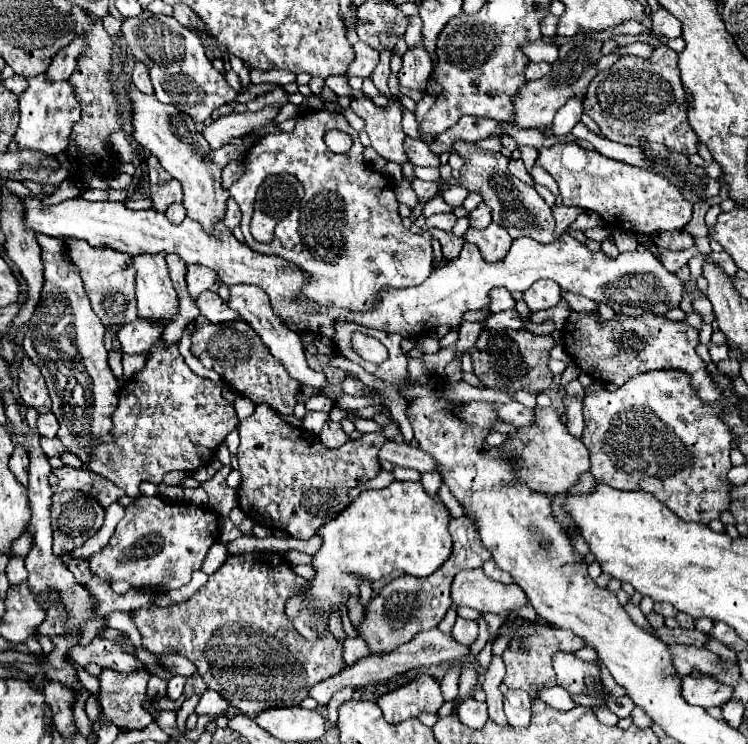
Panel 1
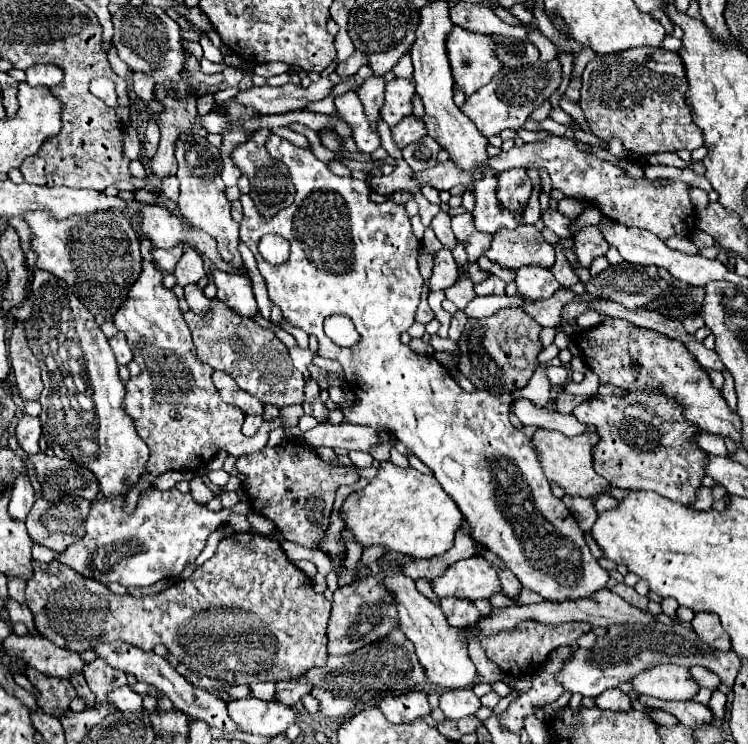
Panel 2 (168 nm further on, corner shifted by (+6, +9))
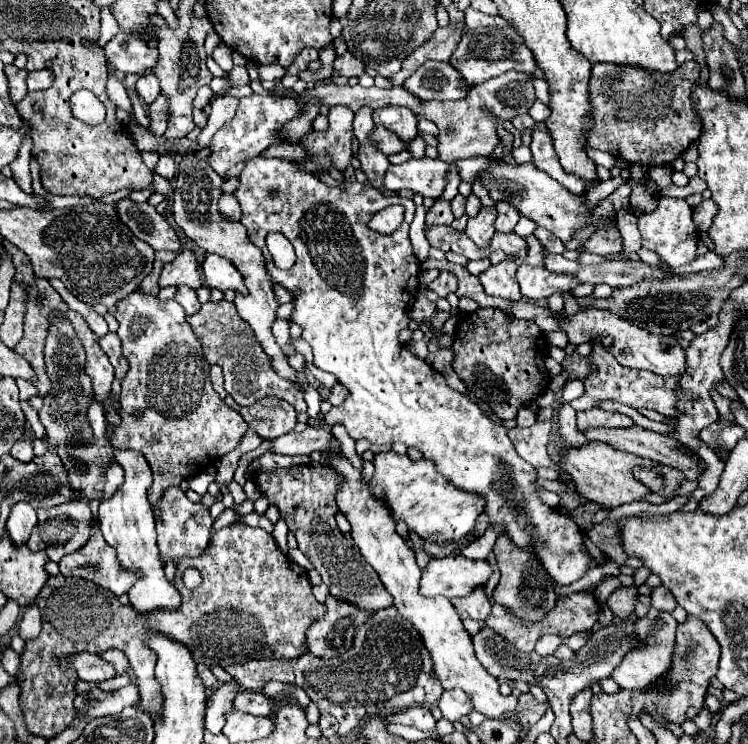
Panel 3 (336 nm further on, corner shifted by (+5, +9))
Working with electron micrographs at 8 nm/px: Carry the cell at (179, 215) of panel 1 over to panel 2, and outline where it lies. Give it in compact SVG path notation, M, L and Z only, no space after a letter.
M176 177L162 181L162 193L164 193L168 199L172 199L172 201L178 199L178 183L176 183Z

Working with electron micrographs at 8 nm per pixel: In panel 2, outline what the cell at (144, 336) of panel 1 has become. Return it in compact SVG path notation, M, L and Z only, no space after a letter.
M118 333L118 335L114 335L108 343L110 343L110 347L112 347L114 355L116 355L116 361L118 361L120 365L128 365L128 361L132 359L132 349L128 347L126 335Z

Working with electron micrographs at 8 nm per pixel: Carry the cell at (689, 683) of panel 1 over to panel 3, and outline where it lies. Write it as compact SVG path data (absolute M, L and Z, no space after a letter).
M651 607L649 613L645 617L641 617L633 627L635 627L635 635L639 639L645 639L645 643L637 649L631 649L621 659L621 663L611 673L611 679L623 689L645 689L651 683L655 683L665 671L669 671L669 663L671 663L669 653L673 651L673 643L675 643L677 621L673 619L671 613L665 613L665 611L659 611L659 609Z

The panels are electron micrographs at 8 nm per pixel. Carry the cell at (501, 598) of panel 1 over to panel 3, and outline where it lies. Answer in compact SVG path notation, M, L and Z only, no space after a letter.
M463 555L431 557L423 575L419 593L425 597L443 595L447 599L465 597L475 587L485 585L491 575L487 561L473 561Z

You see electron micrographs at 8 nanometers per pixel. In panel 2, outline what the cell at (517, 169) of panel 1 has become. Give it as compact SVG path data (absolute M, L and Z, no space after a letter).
M510 169L500 173L498 199L506 209L520 209L522 205L526 205L530 193L532 183L524 169Z

